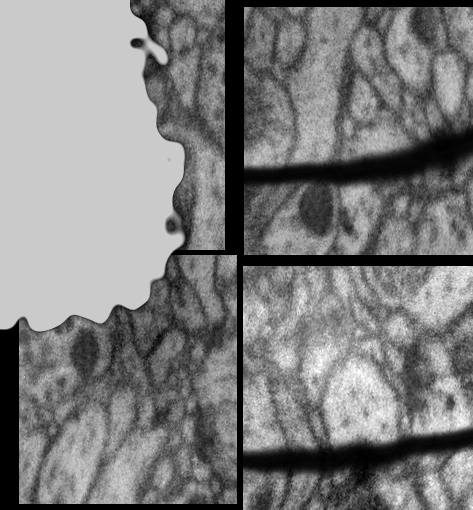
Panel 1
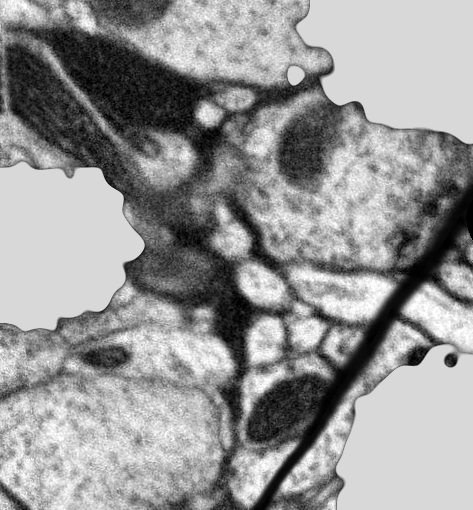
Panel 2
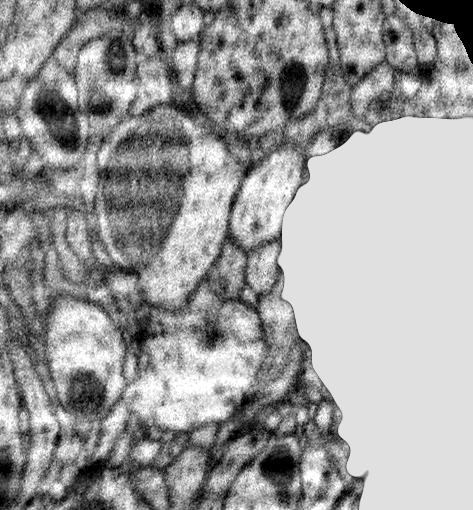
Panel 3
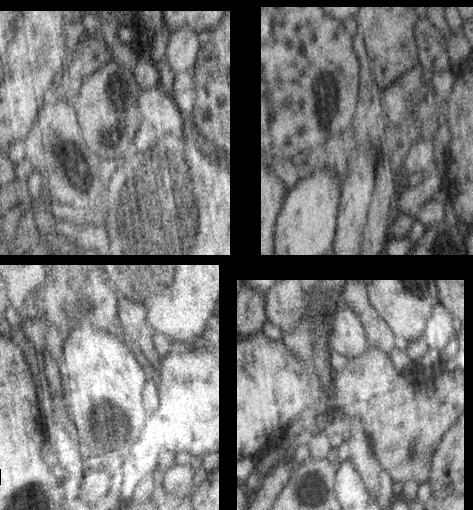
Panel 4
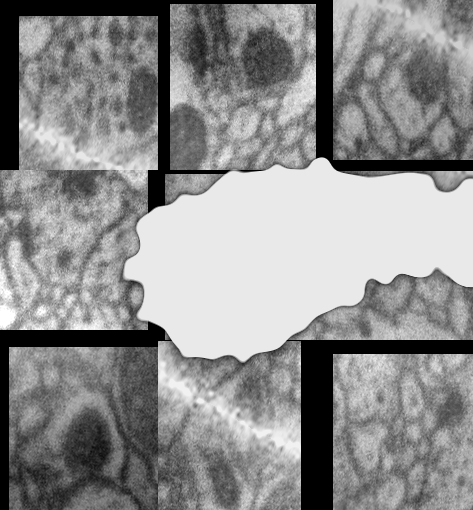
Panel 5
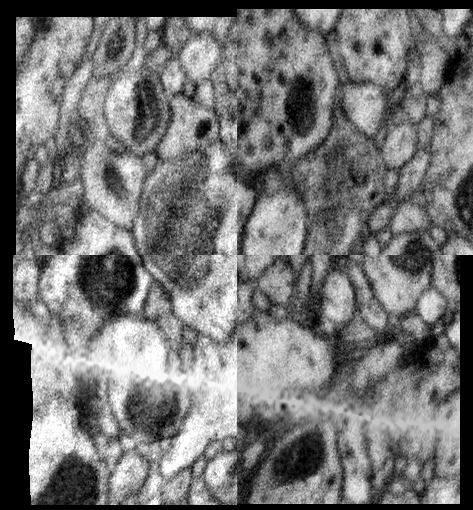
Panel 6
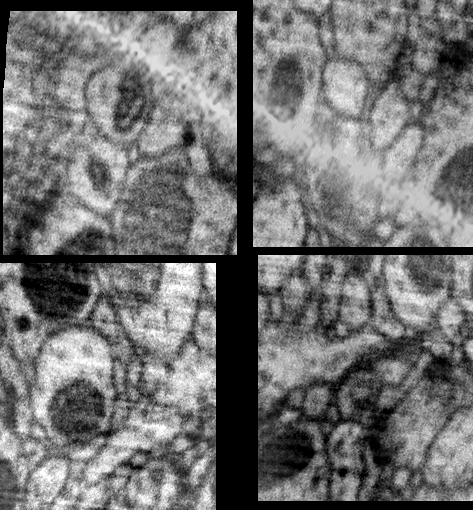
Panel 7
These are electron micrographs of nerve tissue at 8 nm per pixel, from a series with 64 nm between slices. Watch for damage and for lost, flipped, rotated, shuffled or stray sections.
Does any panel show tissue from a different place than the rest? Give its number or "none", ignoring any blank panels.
2

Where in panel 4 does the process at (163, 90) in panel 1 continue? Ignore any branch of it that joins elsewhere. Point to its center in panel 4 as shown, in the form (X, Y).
(161, 115)

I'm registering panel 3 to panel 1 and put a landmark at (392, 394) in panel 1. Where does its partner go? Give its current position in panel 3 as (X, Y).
(122, 340)

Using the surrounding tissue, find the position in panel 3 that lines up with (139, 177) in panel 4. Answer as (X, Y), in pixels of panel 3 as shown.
(128, 150)

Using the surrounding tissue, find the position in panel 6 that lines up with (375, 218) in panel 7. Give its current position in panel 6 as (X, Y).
(369, 230)

